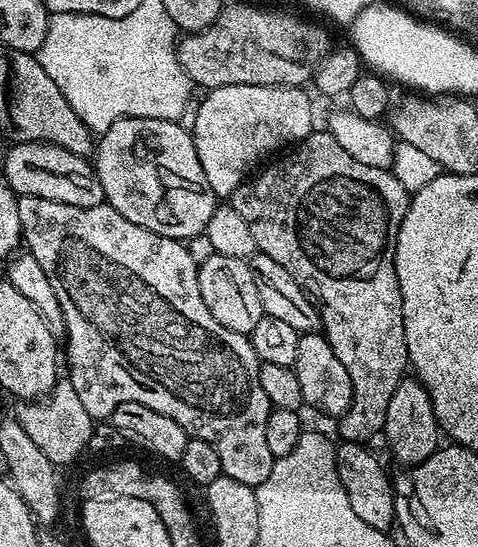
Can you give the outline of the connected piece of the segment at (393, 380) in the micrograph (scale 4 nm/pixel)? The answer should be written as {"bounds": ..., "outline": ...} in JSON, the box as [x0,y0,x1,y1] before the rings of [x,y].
{"bounds":[230,129,410,444],"outline":[[[327,129],[313,130],[312,134],[301,139],[299,143],[284,154],[272,161],[277,161],[277,163],[269,162],[255,178],[251,181],[245,181],[230,196],[230,204],[233,209],[242,215],[243,220],[250,227],[251,236],[254,237],[256,242],[257,252],[266,257],[274,257],[274,261],[278,261],[278,265],[282,265],[282,269],[286,269],[286,273],[290,273],[290,277],[294,277],[294,281],[298,281],[300,288],[314,300],[316,311],[320,314],[322,334],[328,339],[330,349],[334,349],[334,357],[338,357],[338,361],[342,361],[342,365],[346,365],[346,373],[350,373],[352,400],[346,409],[346,413],[339,416],[338,423],[340,423],[341,435],[339,438],[346,443],[367,444],[368,439],[374,438],[375,435],[377,438],[383,432],[384,422],[386,421],[386,408],[390,405],[390,397],[394,397],[394,389],[398,389],[398,385],[406,378],[406,372],[410,367],[408,350],[406,349],[404,318],[402,317],[402,293],[400,292],[398,273],[394,265],[396,238],[398,237],[398,229],[402,225],[402,217],[406,217],[410,192],[404,188],[402,181],[398,181],[398,177],[393,175],[391,170],[375,167],[374,165],[362,165],[362,161],[354,161],[354,157],[350,157],[350,153],[346,153],[346,149],[342,149],[342,145],[338,145],[338,141]]]}

